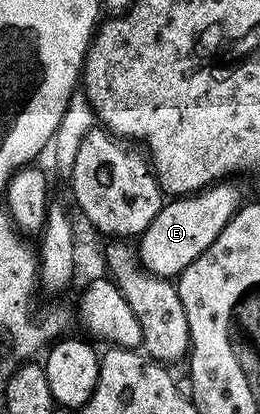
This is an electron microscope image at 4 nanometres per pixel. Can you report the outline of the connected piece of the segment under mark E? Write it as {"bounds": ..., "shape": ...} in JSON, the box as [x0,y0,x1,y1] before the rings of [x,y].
{"bounds":[138,179,240,278],"shape":[[[225,179],[201,189],[199,193],[165,203],[158,215],[154,215],[154,223],[150,223],[148,230],[138,238],[140,264],[149,269],[155,277],[179,278],[180,272],[190,267],[190,263],[194,263],[194,259],[198,259],[198,255],[202,255],[202,251],[206,251],[206,247],[210,247],[210,243],[218,239],[226,223],[240,208],[240,189],[231,185],[232,183],[231,180]]]}

